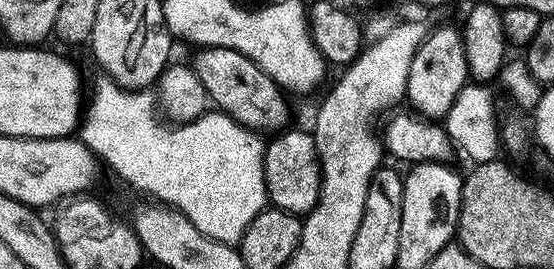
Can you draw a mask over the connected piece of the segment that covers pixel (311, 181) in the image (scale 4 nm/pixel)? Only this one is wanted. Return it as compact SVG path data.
M282 131L268 141L265 149L265 185L272 207L304 218L315 210L321 197L321 159L317 154L317 141L312 131L289 131Z

